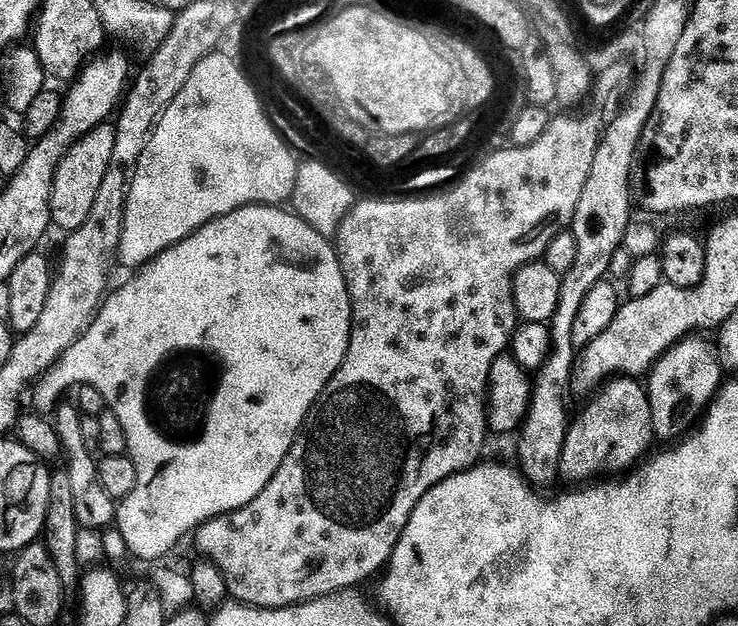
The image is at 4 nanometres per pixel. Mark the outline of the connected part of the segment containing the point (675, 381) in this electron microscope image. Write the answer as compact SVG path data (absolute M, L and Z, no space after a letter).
M700 338L682 340L667 356L661 357L647 379L646 389L657 441L672 440L675 436L687 437L697 421L707 413L722 387L722 368L713 349L711 352L702 341L696 339Z

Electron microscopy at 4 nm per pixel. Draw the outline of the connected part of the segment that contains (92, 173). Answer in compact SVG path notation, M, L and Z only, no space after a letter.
M111 123L100 124L72 145L66 158L62 158L52 187L52 224L60 227L64 234L77 232L91 218L95 199L114 158L115 136L116 130Z

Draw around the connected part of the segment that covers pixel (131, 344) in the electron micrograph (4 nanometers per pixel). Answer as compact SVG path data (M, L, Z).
M250 204L237 212L211 220L182 242L167 248L162 255L149 260L133 275L137 276L129 284L122 285L103 301L86 331L71 348L63 352L55 366L61 382L69 386L89 384L105 398L107 407L116 415L118 422L122 422L122 430L126 430L127 455L132 457L139 480L152 480L152 472L156 472L156 444L160 444L160 448L164 448L164 442L172 446L200 444L200 448L194 449L168 448L168 460L160 460L164 468L168 468L168 464L172 464L172 468L192 468L192 472L176 472L176 488L172 488L172 496L168 496L168 500L172 500L172 508L176 508L180 532L186 536L195 533L207 520L227 512L236 512L262 494L274 474L278 474L296 437L305 427L318 401L325 395L328 383L342 366L344 355L348 352L352 333L352 299L348 297L348 282L344 279L333 241L312 228L300 215L284 210L280 206Z

